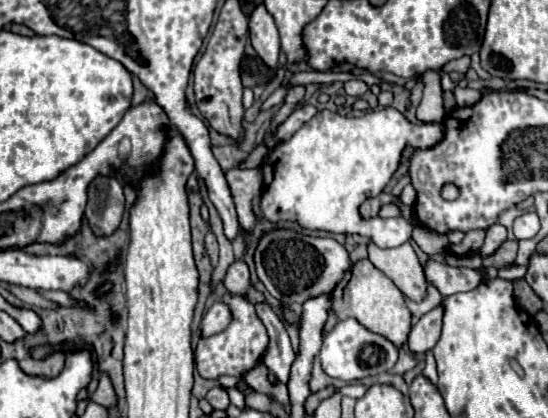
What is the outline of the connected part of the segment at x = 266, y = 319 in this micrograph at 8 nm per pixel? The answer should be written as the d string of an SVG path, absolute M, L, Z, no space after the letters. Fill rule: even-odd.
M257 304L257 314L261 318L261 322L267 328L269 334L269 350L265 352L263 364L283 382L289 382L289 370L295 358L295 352L291 348L287 330L283 326L283 322L279 320L279 316L267 306L267 304Z

